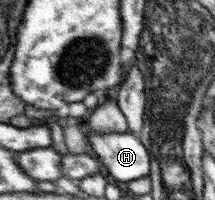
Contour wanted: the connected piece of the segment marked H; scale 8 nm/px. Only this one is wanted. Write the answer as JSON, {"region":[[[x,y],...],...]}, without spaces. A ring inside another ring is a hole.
{"region":[[[87,131],[95,159],[106,167],[115,180],[127,181],[149,173],[148,148],[131,132]]]}

